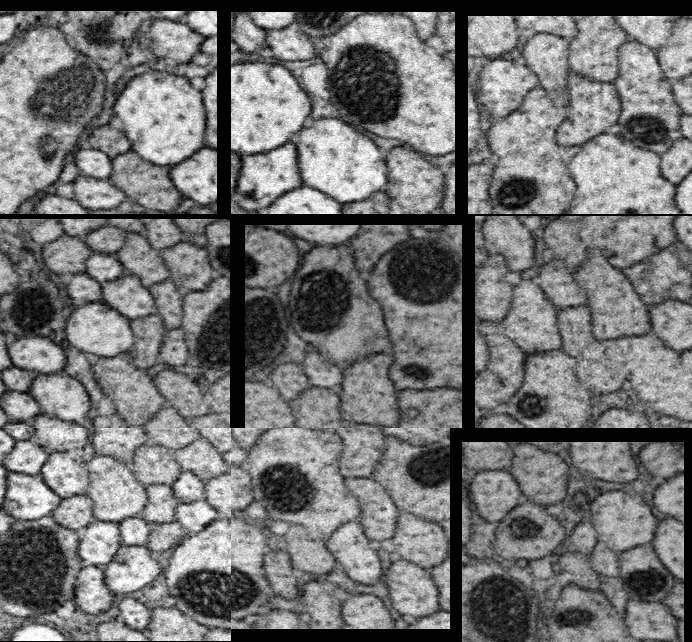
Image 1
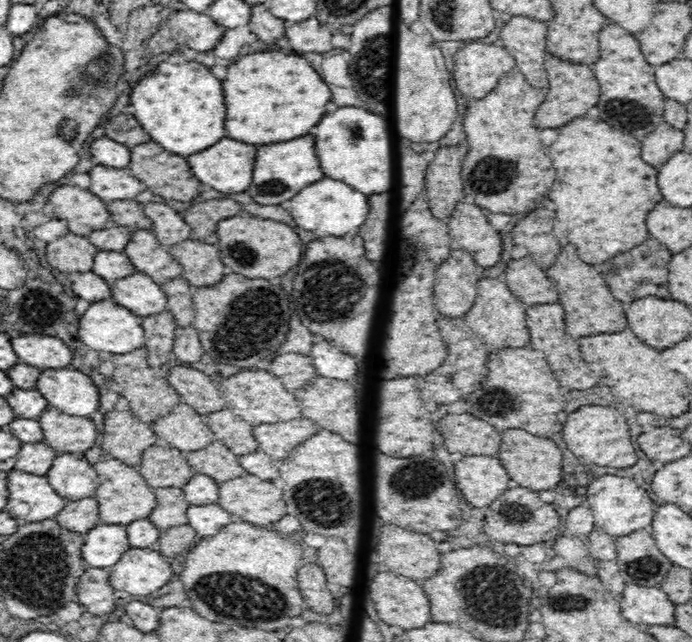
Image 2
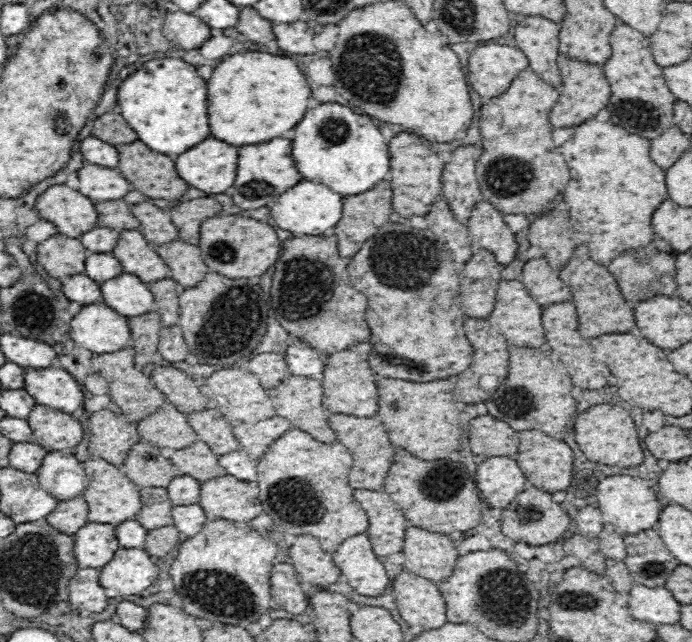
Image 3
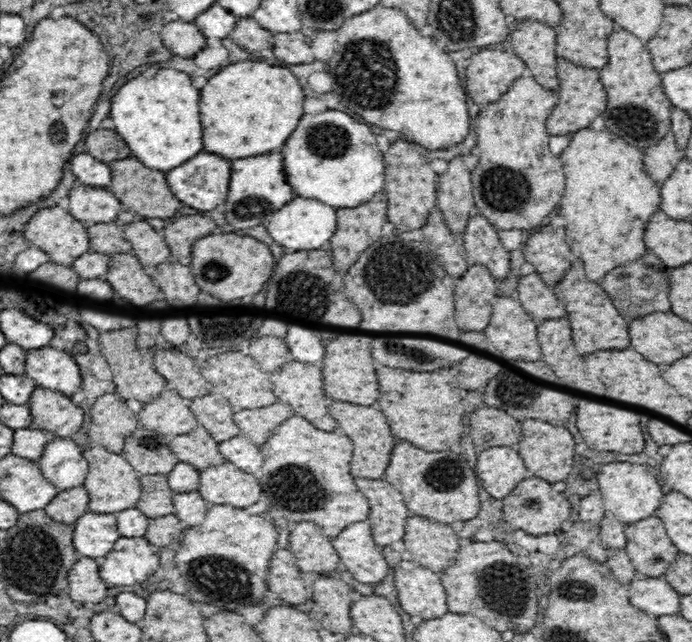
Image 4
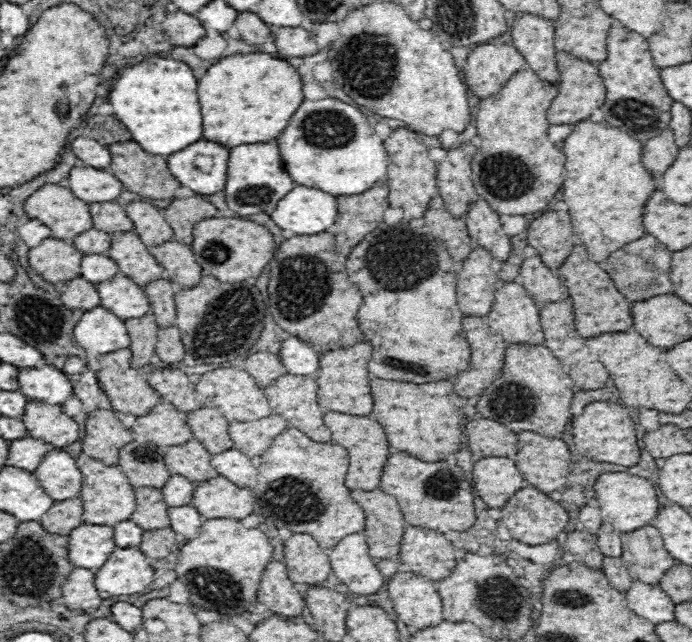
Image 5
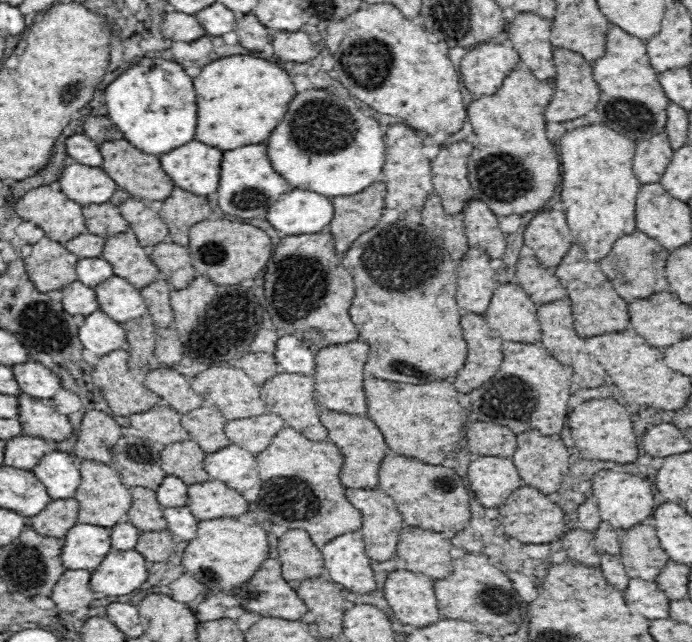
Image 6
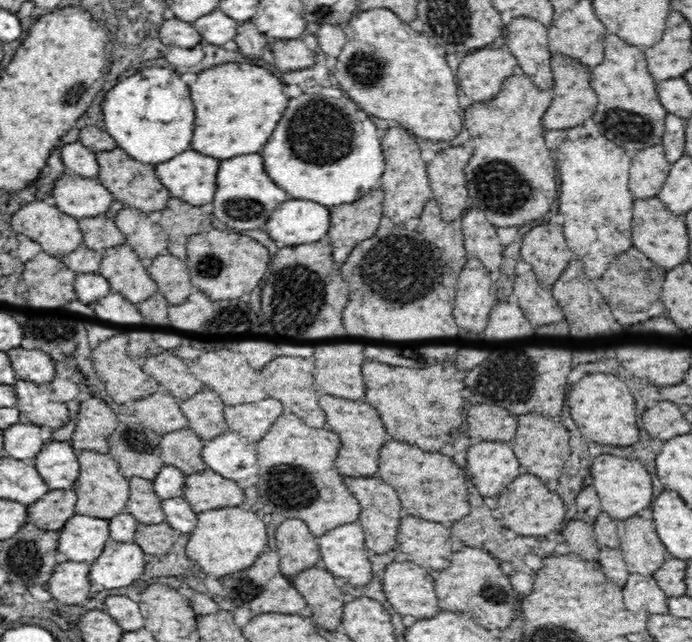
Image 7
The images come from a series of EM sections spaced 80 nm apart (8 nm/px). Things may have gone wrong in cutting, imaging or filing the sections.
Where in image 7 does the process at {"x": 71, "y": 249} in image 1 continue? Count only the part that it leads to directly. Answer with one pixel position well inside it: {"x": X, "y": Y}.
{"x": 51, "y": 283}

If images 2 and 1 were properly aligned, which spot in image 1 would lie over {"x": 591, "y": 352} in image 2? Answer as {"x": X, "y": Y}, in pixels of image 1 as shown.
{"x": 615, "y": 355}

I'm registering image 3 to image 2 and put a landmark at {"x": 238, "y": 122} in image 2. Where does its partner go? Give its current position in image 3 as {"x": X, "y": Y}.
{"x": 226, "y": 121}

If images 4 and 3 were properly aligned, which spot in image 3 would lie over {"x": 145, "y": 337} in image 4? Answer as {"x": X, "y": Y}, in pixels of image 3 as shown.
{"x": 141, "y": 357}

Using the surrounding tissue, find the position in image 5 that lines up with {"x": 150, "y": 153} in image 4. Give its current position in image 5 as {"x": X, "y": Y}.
{"x": 153, "y": 138}

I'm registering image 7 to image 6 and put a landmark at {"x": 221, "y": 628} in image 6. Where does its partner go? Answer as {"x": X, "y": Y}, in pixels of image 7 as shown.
{"x": 221, "y": 622}

